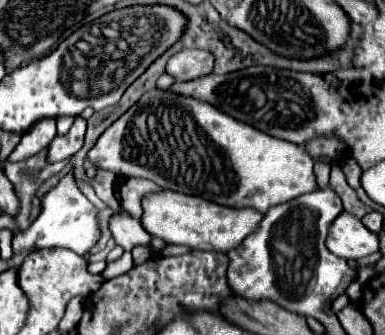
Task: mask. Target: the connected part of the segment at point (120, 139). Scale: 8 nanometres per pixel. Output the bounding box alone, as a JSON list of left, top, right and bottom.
[87,87,317,213]

